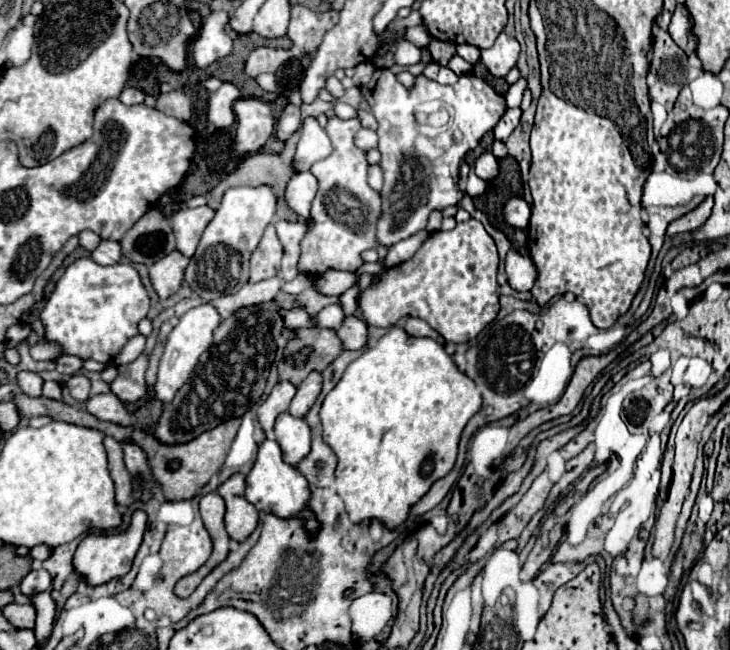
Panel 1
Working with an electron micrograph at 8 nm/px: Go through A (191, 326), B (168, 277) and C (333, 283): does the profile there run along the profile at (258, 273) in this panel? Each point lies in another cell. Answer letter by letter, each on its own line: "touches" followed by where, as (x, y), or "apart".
A: apart
B: apart
C: apart

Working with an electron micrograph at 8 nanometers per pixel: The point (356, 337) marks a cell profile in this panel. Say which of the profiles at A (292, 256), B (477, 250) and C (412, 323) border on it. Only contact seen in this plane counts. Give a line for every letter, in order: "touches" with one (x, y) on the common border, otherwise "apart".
A: apart
B: touches (364, 321)
C: apart

